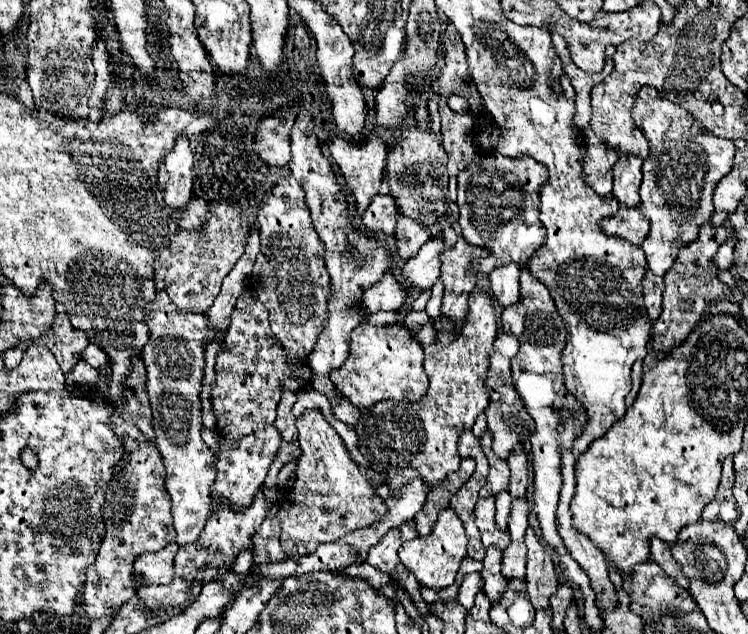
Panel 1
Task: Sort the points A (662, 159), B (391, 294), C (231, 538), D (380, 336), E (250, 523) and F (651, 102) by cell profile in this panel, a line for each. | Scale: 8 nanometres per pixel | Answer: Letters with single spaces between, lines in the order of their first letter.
A F
B
C E
D

